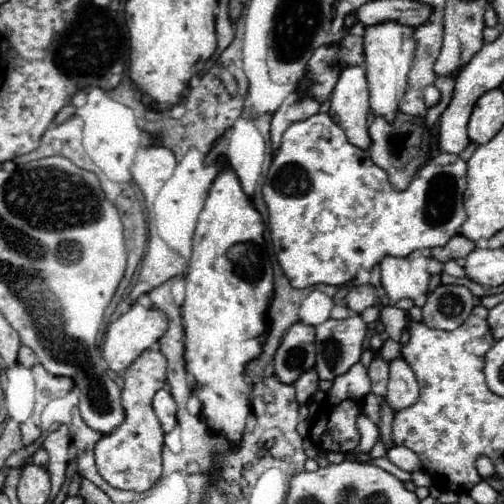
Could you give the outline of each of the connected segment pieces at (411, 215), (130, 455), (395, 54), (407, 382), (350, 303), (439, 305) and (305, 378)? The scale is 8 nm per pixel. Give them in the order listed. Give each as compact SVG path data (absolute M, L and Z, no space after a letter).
M325 113L311 115L305 121L293 123L277 149L263 185L263 199L269 209L269 229L277 261L281 263L293 287L311 285L345 285L353 281L359 267L371 269L385 255L407 257L415 249L431 249L445 245L459 233L467 219L463 209L467 163L459 155L439 153L423 169L403 193L397 193L387 181L387 173L377 167L365 149L351 145L345 131Z
M147 349L125 371L125 387L123 387L125 421L111 435L103 435L95 447L97 471L109 485L117 489L147 491L161 477L161 449L163 449L165 433L151 407L151 401L153 401L153 395L159 389L163 389L167 383L165 369L167 369L165 355L161 351Z
M395 21L379 23L373 27L365 27L363 41L365 41L365 71L369 81L369 93L371 93L371 111L373 115L383 117L387 123L393 123L413 63L413 49L415 49L413 27L405 27Z
M395 359L389 363L389 385L387 385L387 403L397 413L417 403L419 383L413 369L405 359Z
M357 285L353 287L347 297L345 297L345 305L353 311L353 313L361 313L363 309L371 307L377 303L379 291L373 285Z
M439 285L429 293L423 311L423 323L433 329L453 331L473 311L477 297L463 285Z
M309 369L305 371L293 385L295 385L295 391L297 391L297 401L303 405L307 403L313 393L317 391L317 383L319 383L319 377L317 377L317 371L315 369Z

